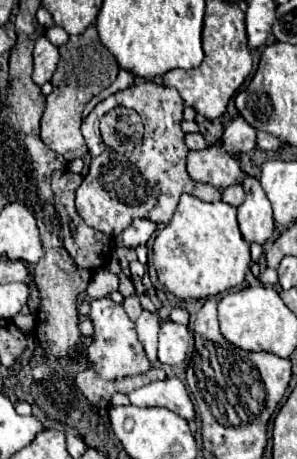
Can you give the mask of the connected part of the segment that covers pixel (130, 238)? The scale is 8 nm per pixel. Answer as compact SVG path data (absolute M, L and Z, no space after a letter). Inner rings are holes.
M134 219L130 223L130 227L126 227L122 231L120 245L122 247L136 247L140 243L146 243L154 231L156 231L156 223L152 223L150 219Z

